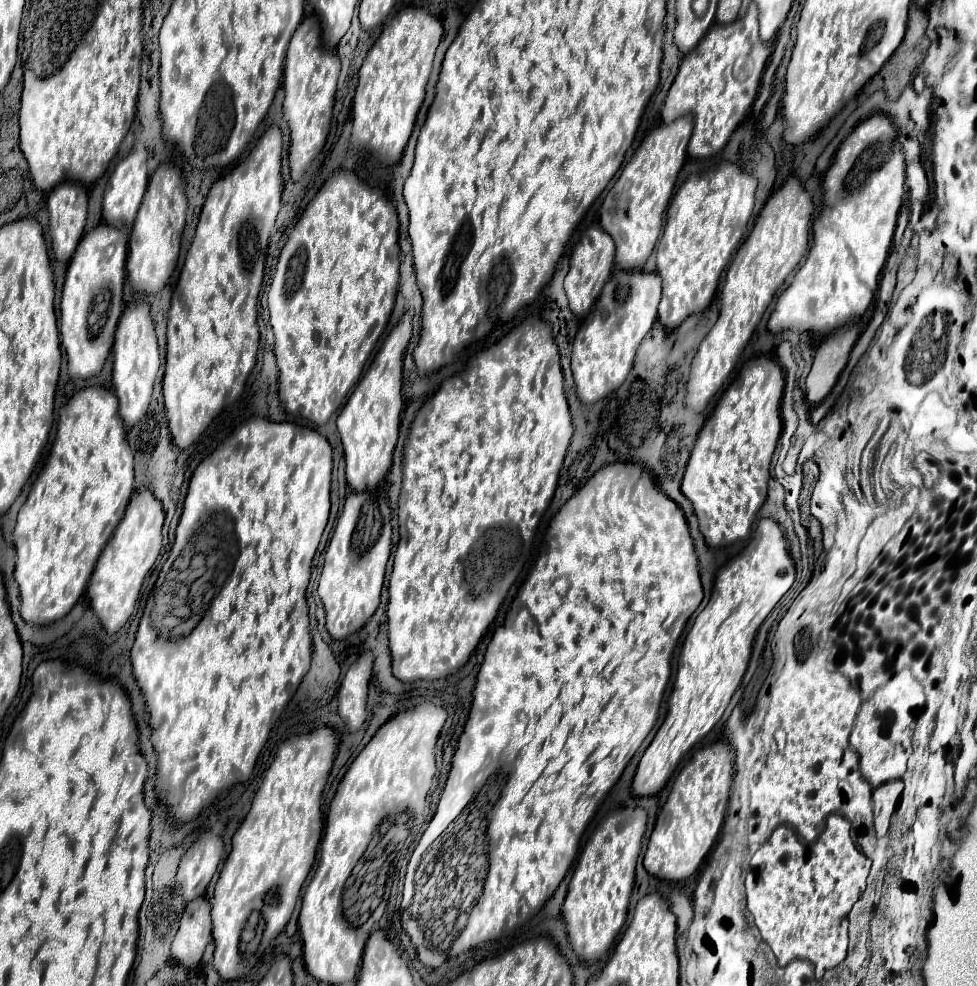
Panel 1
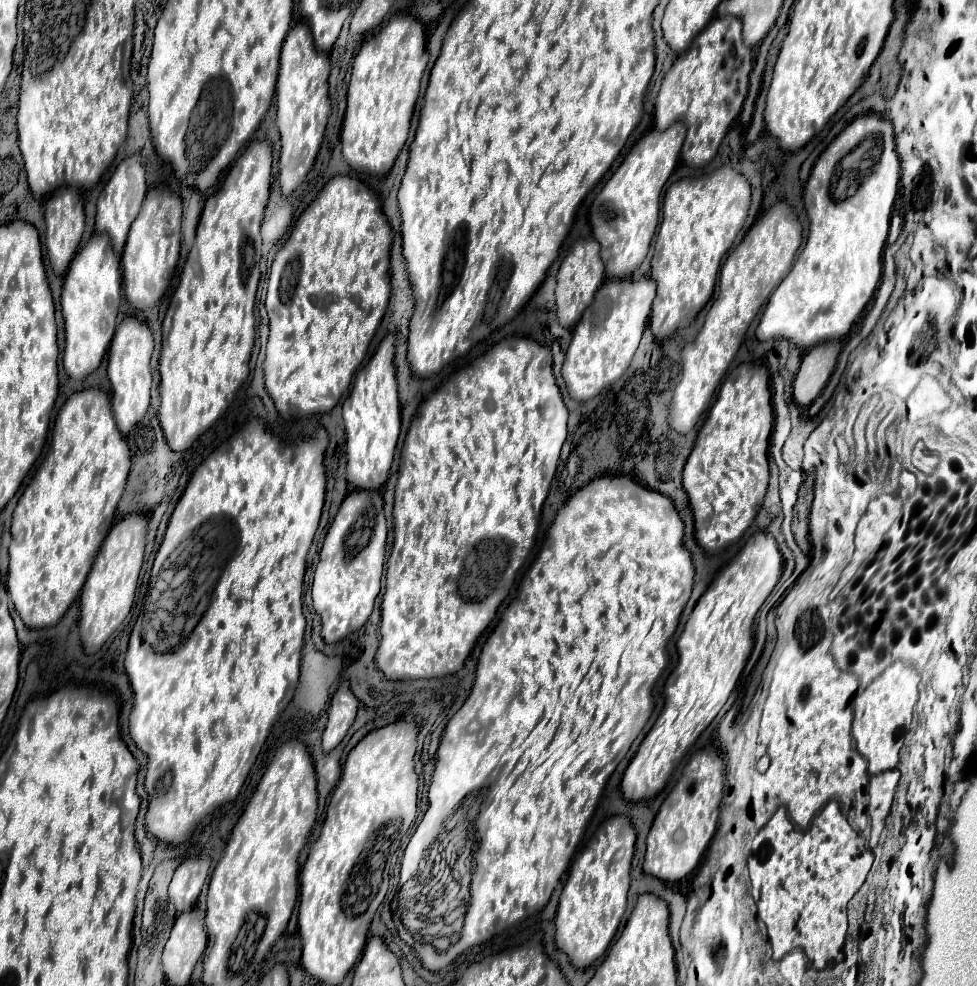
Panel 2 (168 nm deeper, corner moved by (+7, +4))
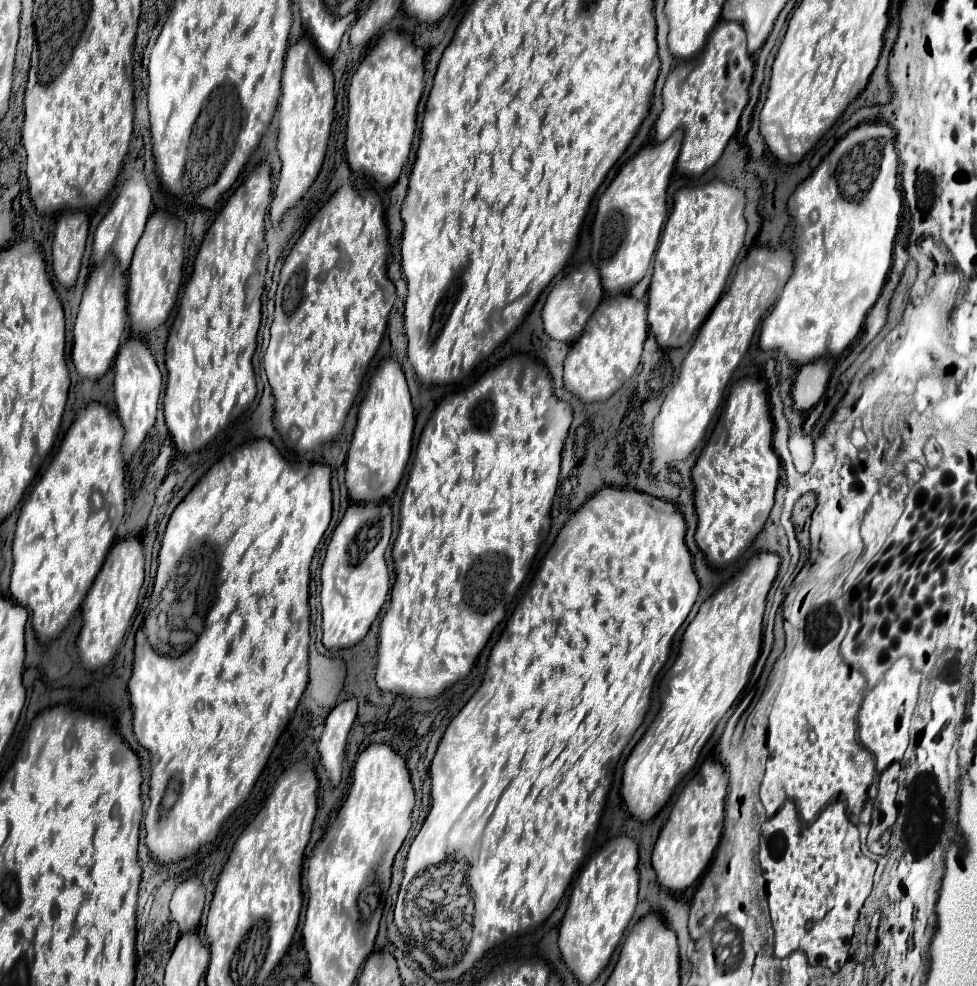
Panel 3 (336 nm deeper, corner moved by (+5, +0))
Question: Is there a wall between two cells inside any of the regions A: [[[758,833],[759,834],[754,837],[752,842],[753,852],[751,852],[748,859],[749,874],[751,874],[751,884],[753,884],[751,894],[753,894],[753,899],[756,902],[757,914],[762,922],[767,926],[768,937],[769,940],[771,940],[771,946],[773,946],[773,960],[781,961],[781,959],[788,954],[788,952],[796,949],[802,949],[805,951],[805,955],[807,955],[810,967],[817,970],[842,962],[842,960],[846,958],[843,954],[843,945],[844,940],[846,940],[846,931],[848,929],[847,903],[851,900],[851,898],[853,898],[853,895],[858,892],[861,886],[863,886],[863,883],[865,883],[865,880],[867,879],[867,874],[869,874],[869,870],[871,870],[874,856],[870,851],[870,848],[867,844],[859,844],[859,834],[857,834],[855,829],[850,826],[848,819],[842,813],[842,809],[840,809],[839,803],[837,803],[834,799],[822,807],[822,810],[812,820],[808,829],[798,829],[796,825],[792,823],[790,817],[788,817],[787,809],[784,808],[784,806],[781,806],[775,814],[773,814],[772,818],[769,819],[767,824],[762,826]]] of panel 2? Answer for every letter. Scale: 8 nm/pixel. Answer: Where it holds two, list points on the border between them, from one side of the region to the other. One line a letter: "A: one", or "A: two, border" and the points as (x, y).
A: one

